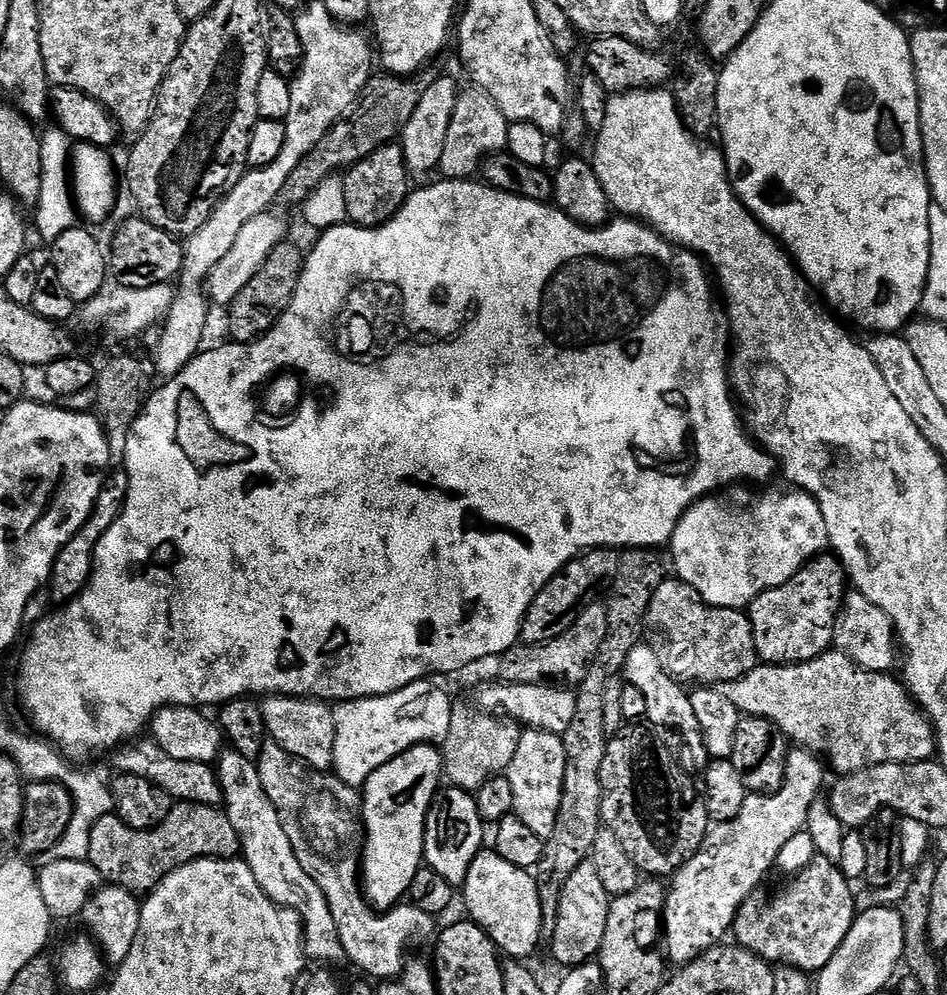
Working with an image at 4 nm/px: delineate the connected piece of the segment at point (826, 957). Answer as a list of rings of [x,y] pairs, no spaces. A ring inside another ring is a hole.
[[[817,855],[809,864],[789,879],[788,885],[773,900],[763,904],[759,898],[747,900],[736,912],[734,940],[742,948],[749,948],[754,954],[767,960],[773,966],[800,968],[809,974],[818,974],[828,965],[830,958],[846,942],[846,934],[850,934],[852,923],[856,921],[858,907],[856,896],[852,893],[853,885],[845,878],[839,863]]]

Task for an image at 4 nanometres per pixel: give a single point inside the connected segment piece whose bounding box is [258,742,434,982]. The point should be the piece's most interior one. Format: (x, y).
(323, 817)

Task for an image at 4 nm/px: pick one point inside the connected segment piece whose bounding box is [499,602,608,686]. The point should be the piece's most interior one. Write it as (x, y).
(563, 661)

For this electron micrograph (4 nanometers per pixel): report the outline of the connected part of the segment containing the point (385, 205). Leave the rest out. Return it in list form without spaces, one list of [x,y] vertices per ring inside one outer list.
[[[396,142],[382,145],[367,159],[353,164],[343,173],[342,179],[346,190],[348,220],[363,228],[376,228],[379,224],[385,224],[406,202],[410,191],[410,173],[404,163],[404,150]]]

